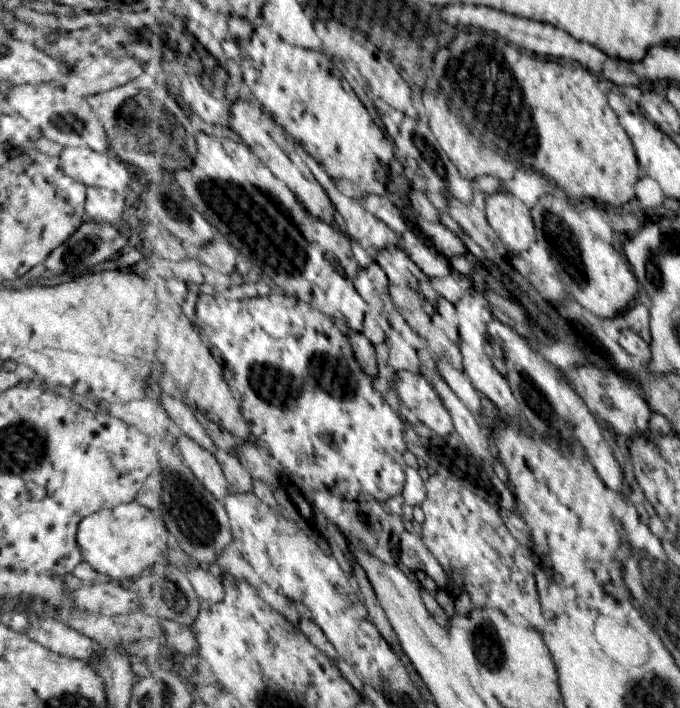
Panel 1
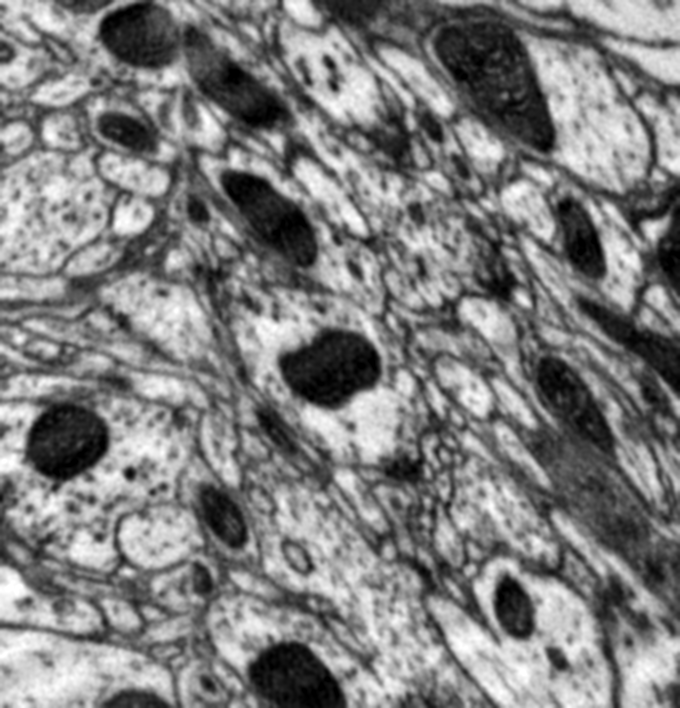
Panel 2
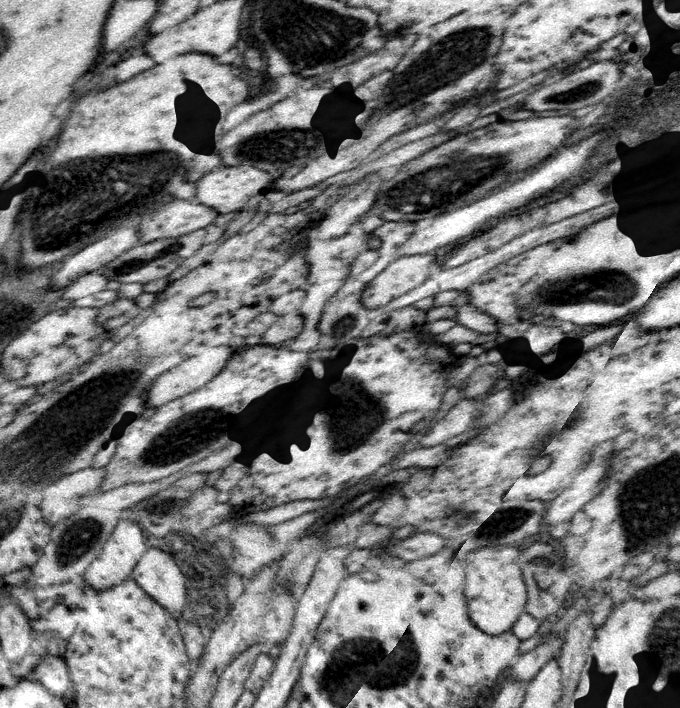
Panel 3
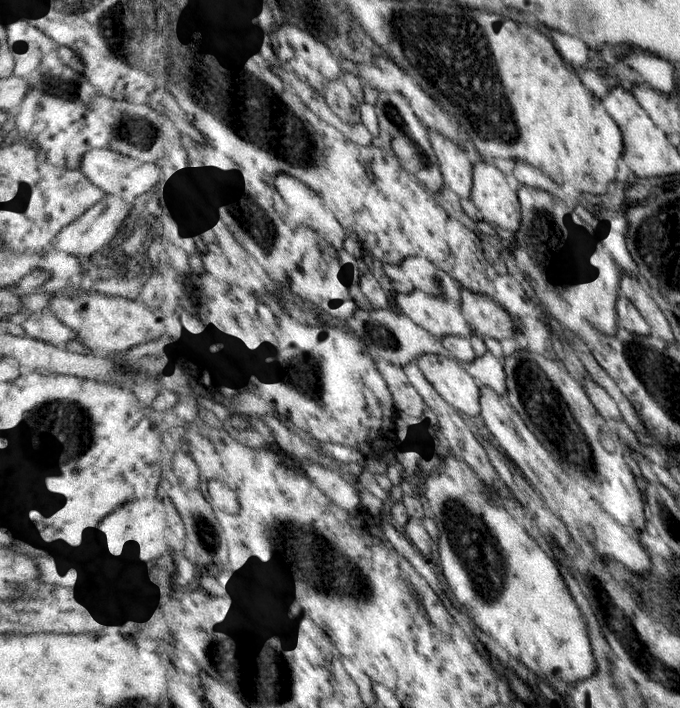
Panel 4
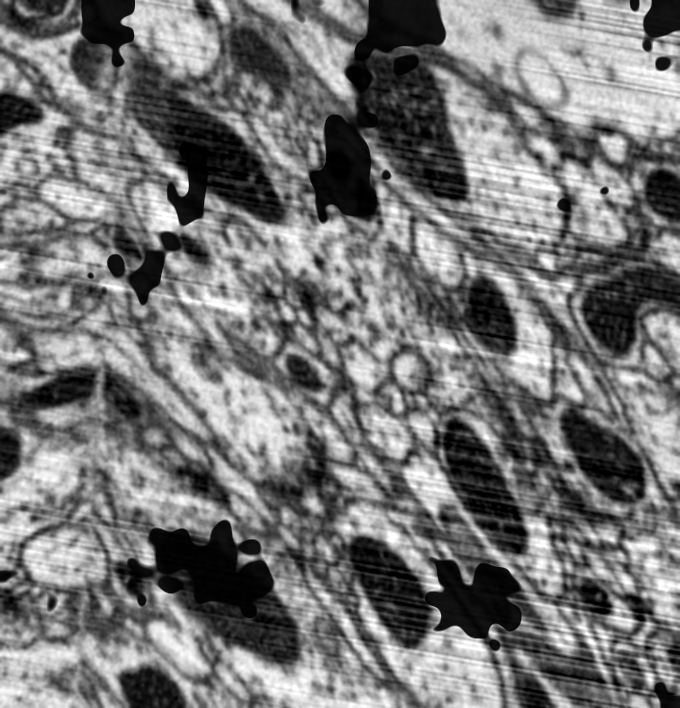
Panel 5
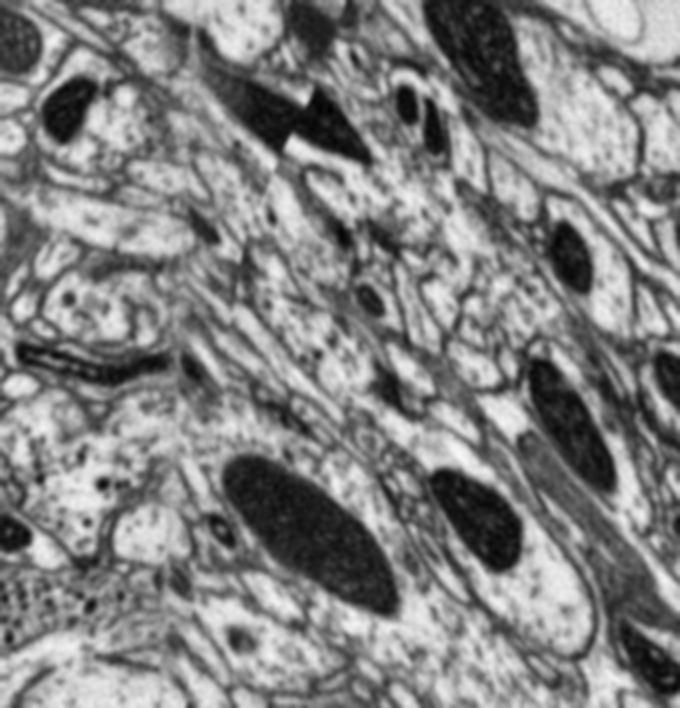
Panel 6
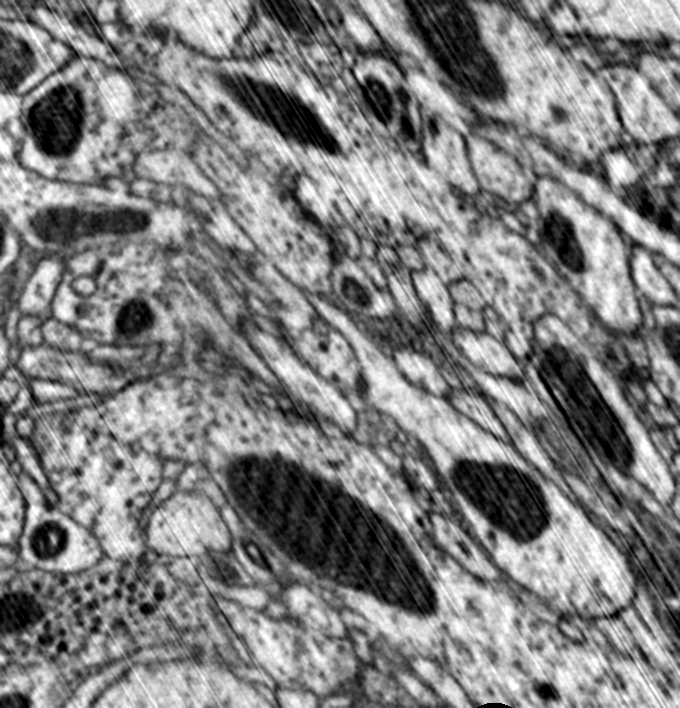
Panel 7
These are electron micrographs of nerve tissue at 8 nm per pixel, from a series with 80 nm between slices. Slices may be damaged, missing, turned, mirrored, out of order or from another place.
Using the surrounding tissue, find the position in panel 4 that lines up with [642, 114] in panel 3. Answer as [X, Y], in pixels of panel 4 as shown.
[663, 588]

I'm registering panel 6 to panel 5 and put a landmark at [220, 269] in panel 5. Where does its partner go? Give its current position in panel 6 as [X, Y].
[302, 209]

